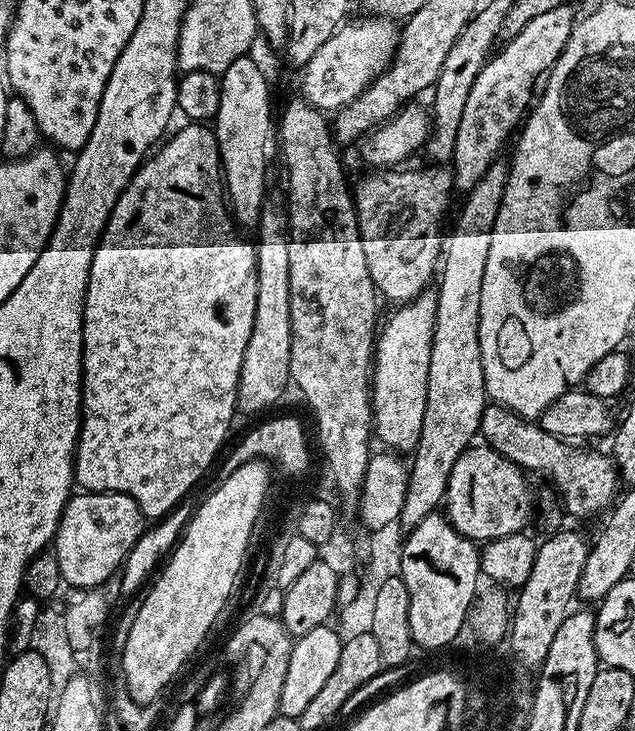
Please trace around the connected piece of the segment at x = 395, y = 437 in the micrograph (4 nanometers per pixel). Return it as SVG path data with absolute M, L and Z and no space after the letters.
M435 287L425 288L412 300L401 303L397 308L400 309L379 329L374 345L374 363L370 369L372 422L375 439L381 440L385 449L396 454L408 454L418 446L418 438L422 438L422 418L428 416L426 386L430 378L430 346L434 342L434 318L438 314Z

